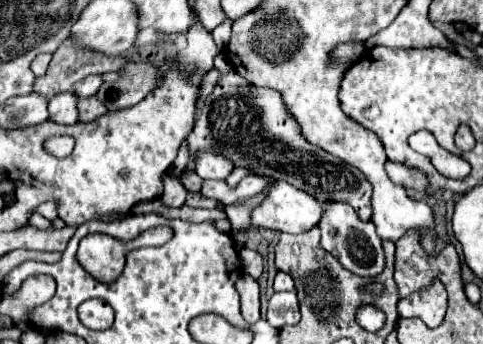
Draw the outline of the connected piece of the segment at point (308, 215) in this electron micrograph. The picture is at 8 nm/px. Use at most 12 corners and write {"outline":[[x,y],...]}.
{"outline":[[285,181],[253,211],[253,225],[305,233],[323,203]]}

